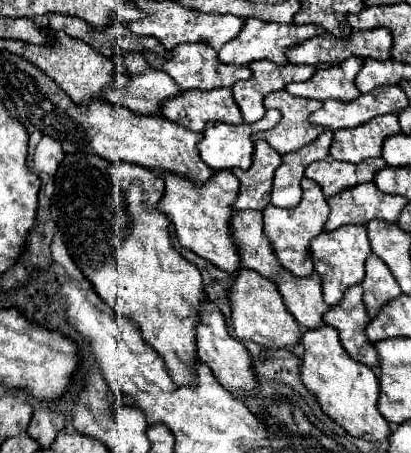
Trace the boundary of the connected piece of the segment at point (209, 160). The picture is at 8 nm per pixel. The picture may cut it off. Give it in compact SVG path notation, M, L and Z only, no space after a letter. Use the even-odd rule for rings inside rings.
M269 109L265 113L263 119L259 119L257 123L241 123L241 125L227 125L227 123L207 123L205 131L203 131L203 139L197 143L197 149L199 149L199 155L201 159L215 171L219 169L233 169L233 167L241 167L241 169L247 169L251 167L251 157L253 157L253 139L251 135L255 131L263 131L263 129L271 129L279 123L281 119L281 113L275 111L275 109Z

